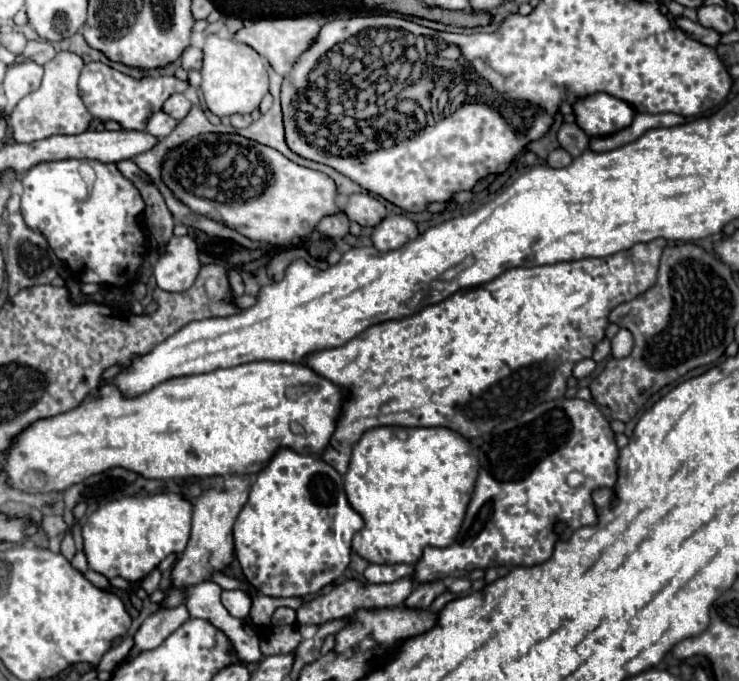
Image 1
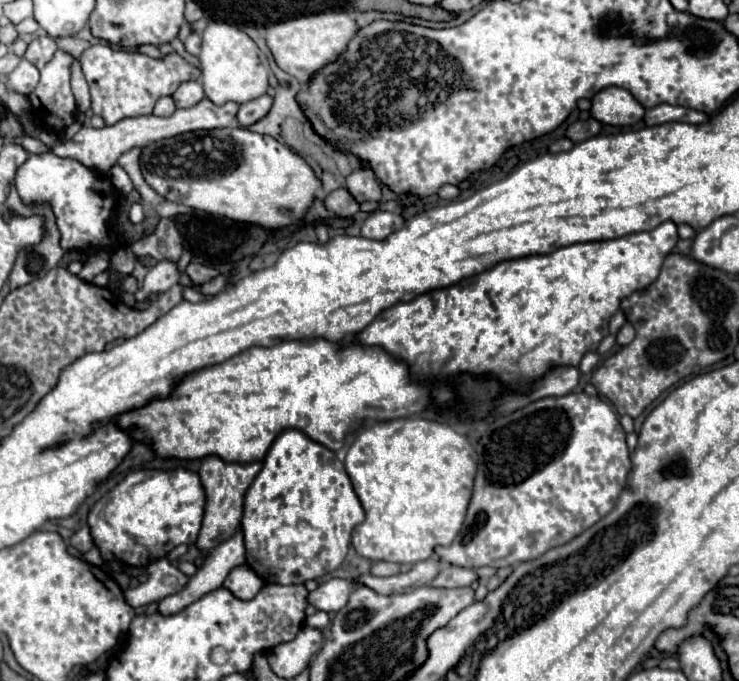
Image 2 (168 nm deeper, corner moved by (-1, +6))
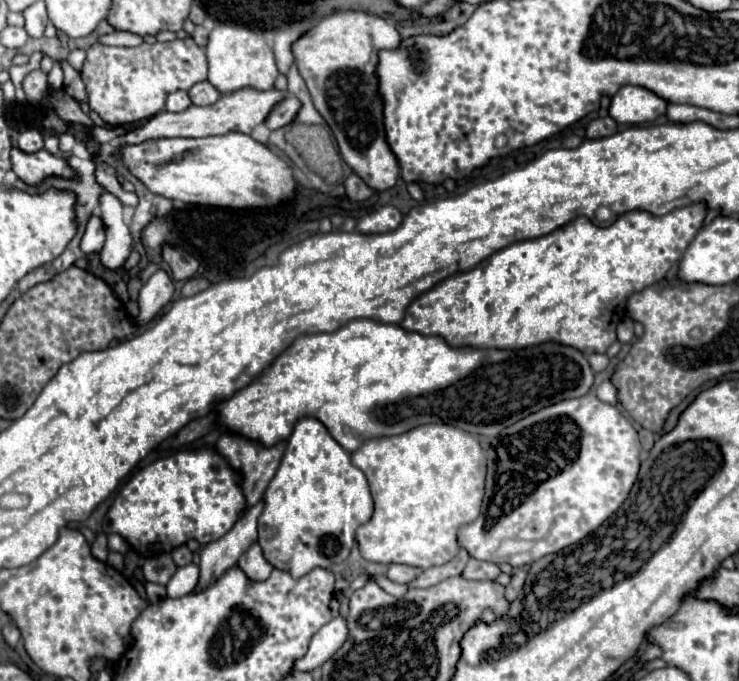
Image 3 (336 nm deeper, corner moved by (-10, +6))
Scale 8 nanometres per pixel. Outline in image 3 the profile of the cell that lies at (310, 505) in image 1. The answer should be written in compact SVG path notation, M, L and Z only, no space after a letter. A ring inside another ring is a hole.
M302 418L286 440L282 462L264 492L264 510L258 518L258 544L274 568L288 572L292 578L300 578L314 568L330 568L344 562L356 542L356 528L366 524L372 512L374 504L366 476L350 462L350 454L316 418Z

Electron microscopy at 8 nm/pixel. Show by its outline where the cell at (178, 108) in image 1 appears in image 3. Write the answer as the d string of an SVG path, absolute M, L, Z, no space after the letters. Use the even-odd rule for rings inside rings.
M198 82L188 90L188 96L196 106L210 106L220 98L220 92L210 82Z

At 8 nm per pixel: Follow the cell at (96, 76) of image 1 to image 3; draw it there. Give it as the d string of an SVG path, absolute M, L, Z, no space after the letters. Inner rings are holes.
M192 38L174 40L174 42L156 42L156 44L142 44L136 48L120 48L120 46L104 46L100 42L92 44L86 52L86 62L82 68L82 82L86 84L88 92L88 106L110 126L136 126L150 116L164 110L166 96L176 90L190 90L196 82L206 80L208 76L208 62L206 54Z

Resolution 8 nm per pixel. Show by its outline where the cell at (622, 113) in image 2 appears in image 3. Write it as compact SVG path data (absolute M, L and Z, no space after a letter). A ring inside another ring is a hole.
M622 86L610 102L610 116L618 124L646 124L654 122L666 112L666 102L654 92L640 86Z

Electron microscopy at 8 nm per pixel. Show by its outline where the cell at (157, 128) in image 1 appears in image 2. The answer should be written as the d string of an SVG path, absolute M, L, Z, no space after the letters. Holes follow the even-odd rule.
M163 96L157 100L153 114L155 116L171 116L175 112L175 100L171 96Z

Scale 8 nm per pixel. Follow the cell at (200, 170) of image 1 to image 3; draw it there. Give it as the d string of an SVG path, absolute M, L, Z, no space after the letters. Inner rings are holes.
M228 132L224 136L208 136L208 138L162 138L148 140L136 146L124 146L120 156L128 170L138 176L154 194L160 194L170 200L180 200L186 204L202 204L202 206L218 206L218 208L234 208L234 210L250 210L250 208L276 208L286 204L298 188L292 166L274 154L266 144L252 140L248 134Z

